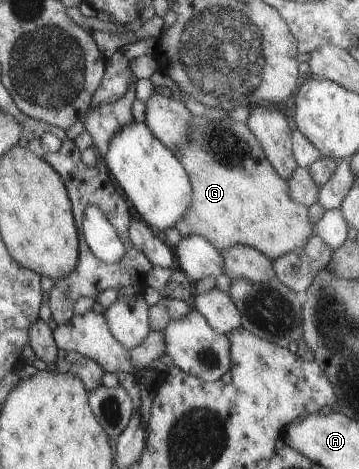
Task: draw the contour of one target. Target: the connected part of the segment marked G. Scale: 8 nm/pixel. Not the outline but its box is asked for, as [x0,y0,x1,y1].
[175,114,315,260]

